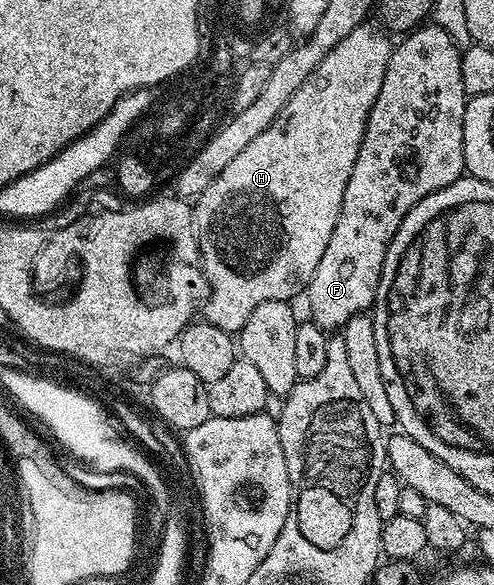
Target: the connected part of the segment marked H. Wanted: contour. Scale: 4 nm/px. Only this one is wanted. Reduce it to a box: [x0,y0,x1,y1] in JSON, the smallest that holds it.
[192,24,390,335]

